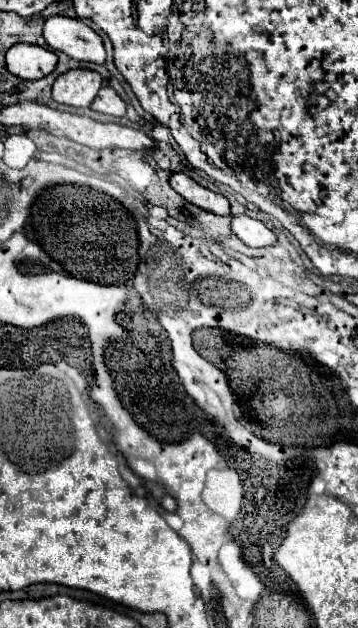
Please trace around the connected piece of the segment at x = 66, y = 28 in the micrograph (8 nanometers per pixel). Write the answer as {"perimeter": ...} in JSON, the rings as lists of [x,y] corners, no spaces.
{"perimeter":[[[51,16],[51,18],[47,18],[47,22],[43,26],[43,36],[45,36],[49,48],[55,50],[55,52],[65,52],[67,56],[71,56],[75,60],[83,60],[83,62],[105,64],[105,48],[103,48],[101,36],[93,28],[89,28],[85,22],[81,22],[77,18],[67,18],[67,16]]]}

